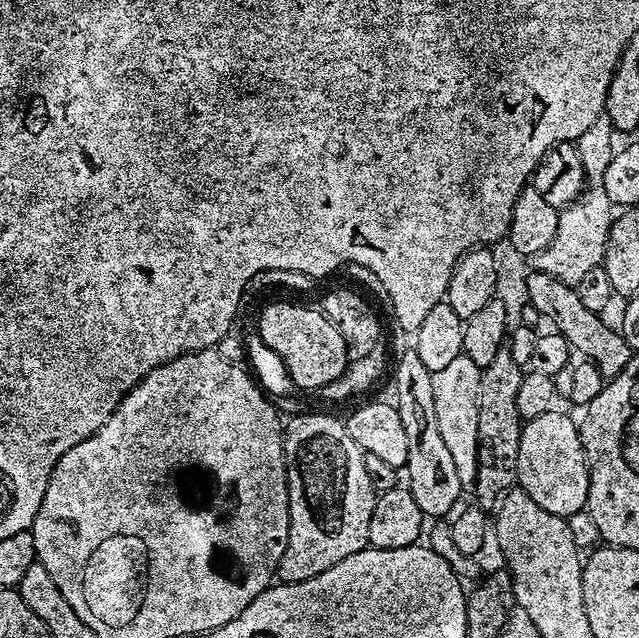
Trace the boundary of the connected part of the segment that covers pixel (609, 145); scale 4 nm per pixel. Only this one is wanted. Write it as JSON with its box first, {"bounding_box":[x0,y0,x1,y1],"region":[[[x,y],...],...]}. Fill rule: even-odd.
{"bounding_box":[529,112,615,287],"region":[[[603,112],[575,141],[578,155],[581,157],[585,186],[574,202],[560,210],[553,241],[541,253],[533,255],[529,261],[534,270],[544,272],[559,283],[570,287],[575,287],[587,270],[602,266],[603,263],[608,229],[615,216],[613,204],[606,196],[604,187],[605,168],[615,152],[613,137],[615,130],[612,121],[607,113]]]}

